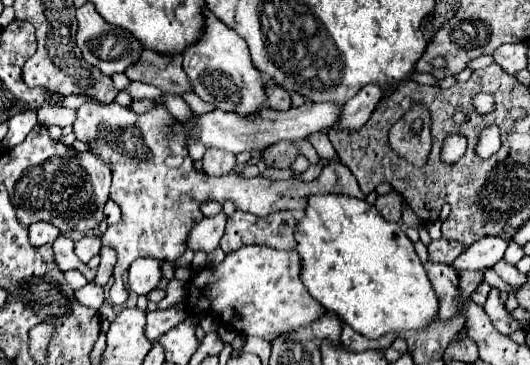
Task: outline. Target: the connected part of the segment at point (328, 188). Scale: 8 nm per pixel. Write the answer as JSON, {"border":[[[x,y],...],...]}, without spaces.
{"border":[[[89,102],[77,108],[73,132],[77,140],[87,142],[91,152],[105,160],[113,172],[111,200],[119,204],[121,220],[109,226],[103,234],[103,244],[115,248],[119,254],[115,266],[115,278],[119,278],[119,281],[114,282],[110,289],[113,305],[121,305],[128,299],[122,276],[129,270],[133,260],[175,260],[185,252],[189,230],[203,218],[199,210],[203,200],[233,200],[235,208],[255,216],[291,210],[296,220],[301,220],[305,216],[309,194],[337,192],[365,198],[357,186],[355,176],[339,160],[325,166],[323,174],[315,182],[307,184],[299,180],[269,180],[263,176],[243,178],[235,174],[209,176],[205,172],[195,172],[193,160],[187,154],[185,128],[181,128],[181,124],[169,114],[165,106],[153,106],[151,110],[137,114],[131,108],[123,108],[119,104]]]}

